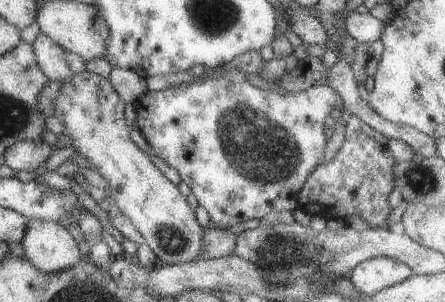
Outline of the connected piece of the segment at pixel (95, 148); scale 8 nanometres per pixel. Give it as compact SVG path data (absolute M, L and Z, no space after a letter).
M83 69L59 82L61 86L52 100L52 115L63 123L62 133L69 137L75 153L85 159L85 165L89 169L105 179L112 211L127 217L129 223L133 224L142 236L142 241L151 248L158 263L173 265L198 259L203 227L197 224L193 211L189 209L185 196L179 193L177 186L169 182L149 160L148 155L129 138L129 130L132 127L127 125L123 118L125 103L117 95L108 78Z

